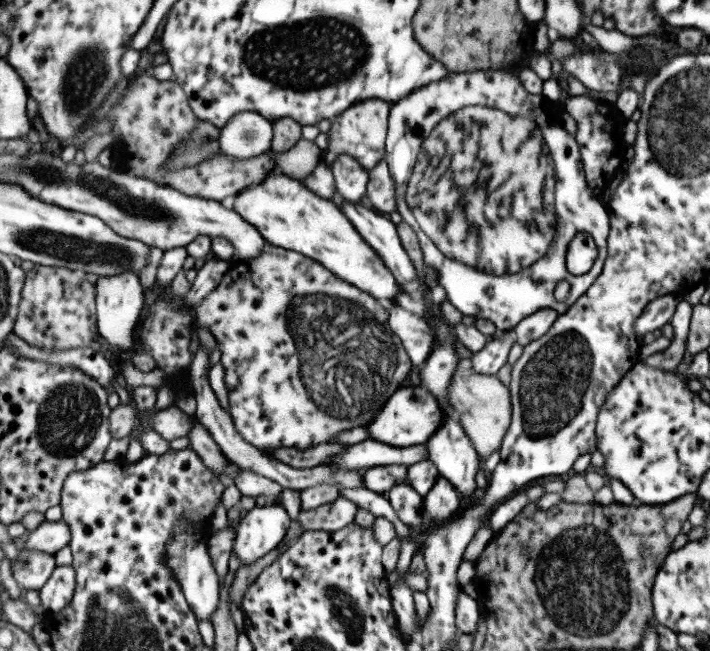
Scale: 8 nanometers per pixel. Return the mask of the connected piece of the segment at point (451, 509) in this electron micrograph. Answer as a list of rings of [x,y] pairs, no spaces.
[[[438,476],[436,484],[423,499],[427,518],[431,520],[449,520],[464,505],[454,485],[442,476]]]

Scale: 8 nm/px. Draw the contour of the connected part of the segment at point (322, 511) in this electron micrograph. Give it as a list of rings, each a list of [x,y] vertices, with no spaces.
[[[342,497],[315,509],[301,510],[297,521],[305,531],[334,532],[355,522],[358,509],[355,502]]]

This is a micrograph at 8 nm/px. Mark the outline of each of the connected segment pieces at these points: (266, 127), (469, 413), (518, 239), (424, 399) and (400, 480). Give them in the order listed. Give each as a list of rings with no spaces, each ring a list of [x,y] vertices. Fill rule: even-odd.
[[[254,111],[238,112],[219,129],[220,150],[230,158],[246,160],[271,149],[273,121]]]
[[[458,363],[451,376],[448,402],[482,461],[500,450],[512,418],[508,386],[498,380],[496,375],[483,375],[467,364]]]
[[[492,69],[449,73],[444,79],[424,85],[418,88],[418,90],[411,92],[408,96],[395,101],[389,110],[385,155],[383,159],[386,161],[395,182],[395,193],[397,196],[396,211],[400,213],[404,222],[407,222],[416,230],[415,233],[419,238],[425,266],[426,268],[433,266],[439,272],[438,280],[434,285],[440,285],[444,288],[446,291],[445,300],[460,310],[463,315],[473,316],[476,319],[491,320],[498,330],[513,329],[522,319],[544,308],[552,308],[559,315],[566,312],[590,288],[594,280],[598,278],[607,257],[607,236],[610,230],[608,204],[604,204],[600,199],[592,196],[588,188],[583,162],[581,161],[580,147],[575,136],[564,129],[561,117],[563,111],[559,103],[549,100],[542,94],[528,92],[520,84],[518,76],[513,74],[513,72]],[[452,170],[470,170],[470,172],[464,172],[462,174],[462,184],[456,184],[458,182],[456,180],[458,174],[452,174]],[[579,232],[588,232],[588,234],[592,235],[598,249],[598,254],[597,259],[586,274],[574,276],[567,269],[566,255],[570,241]],[[562,280],[569,282],[572,290],[566,301],[558,302],[554,300],[553,292],[558,282],[562,282]]]
[[[421,385],[402,386],[382,407],[382,412],[370,421],[364,428],[370,440],[384,442],[390,446],[408,448],[410,446],[425,445],[432,439],[432,436],[440,429],[442,425],[441,406],[436,397]]]
[[[404,465],[373,466],[363,472],[362,488],[386,495],[395,485],[407,484],[406,472],[407,466]]]

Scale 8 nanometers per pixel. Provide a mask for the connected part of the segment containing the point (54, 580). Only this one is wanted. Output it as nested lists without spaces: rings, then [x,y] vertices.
[[[70,566],[56,567],[39,590],[42,606],[47,612],[59,613],[72,600],[75,591],[75,570]]]

